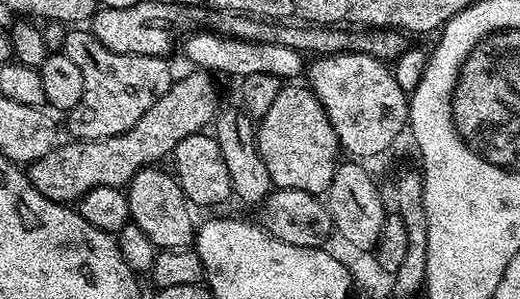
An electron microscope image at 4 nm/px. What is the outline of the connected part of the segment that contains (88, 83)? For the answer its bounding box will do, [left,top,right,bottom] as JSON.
[63,26,174,141]

